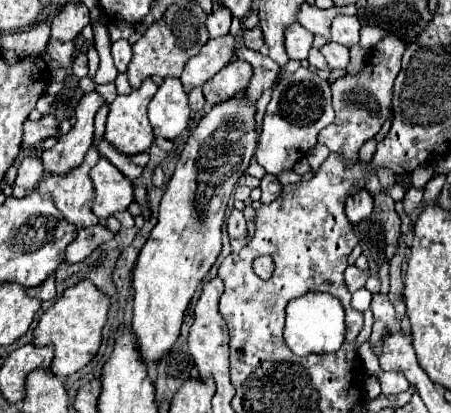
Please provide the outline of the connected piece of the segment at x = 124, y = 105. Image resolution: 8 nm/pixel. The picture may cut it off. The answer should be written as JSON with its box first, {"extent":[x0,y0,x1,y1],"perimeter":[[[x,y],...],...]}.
{"extent":[106,78,158,154],"perimeter":[[[150,78],[128,96],[118,96],[110,104],[106,122],[106,140],[124,154],[146,152],[154,142],[154,132],[148,122],[148,104],[154,98],[158,84]]]}

